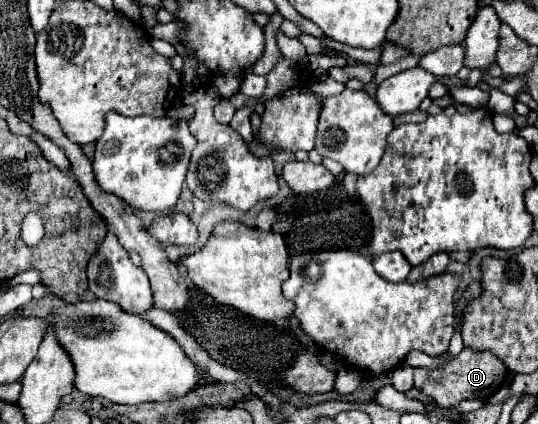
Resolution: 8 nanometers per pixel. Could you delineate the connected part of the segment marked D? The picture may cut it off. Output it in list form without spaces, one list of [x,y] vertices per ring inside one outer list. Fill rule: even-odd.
[[[463,347],[455,359],[447,359],[443,367],[417,367],[415,369],[415,387],[429,395],[439,407],[455,407],[465,399],[489,399],[507,379],[507,367],[491,351],[475,351]]]

